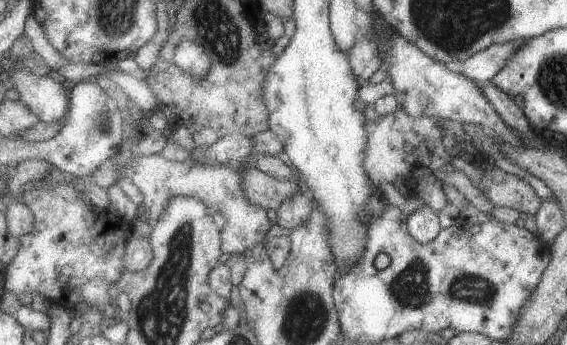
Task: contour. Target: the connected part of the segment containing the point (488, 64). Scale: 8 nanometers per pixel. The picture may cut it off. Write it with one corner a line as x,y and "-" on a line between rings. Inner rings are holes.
526,40
490,45
488,49
469,56
462,63
462,75
473,83
488,82
504,66
505,60

